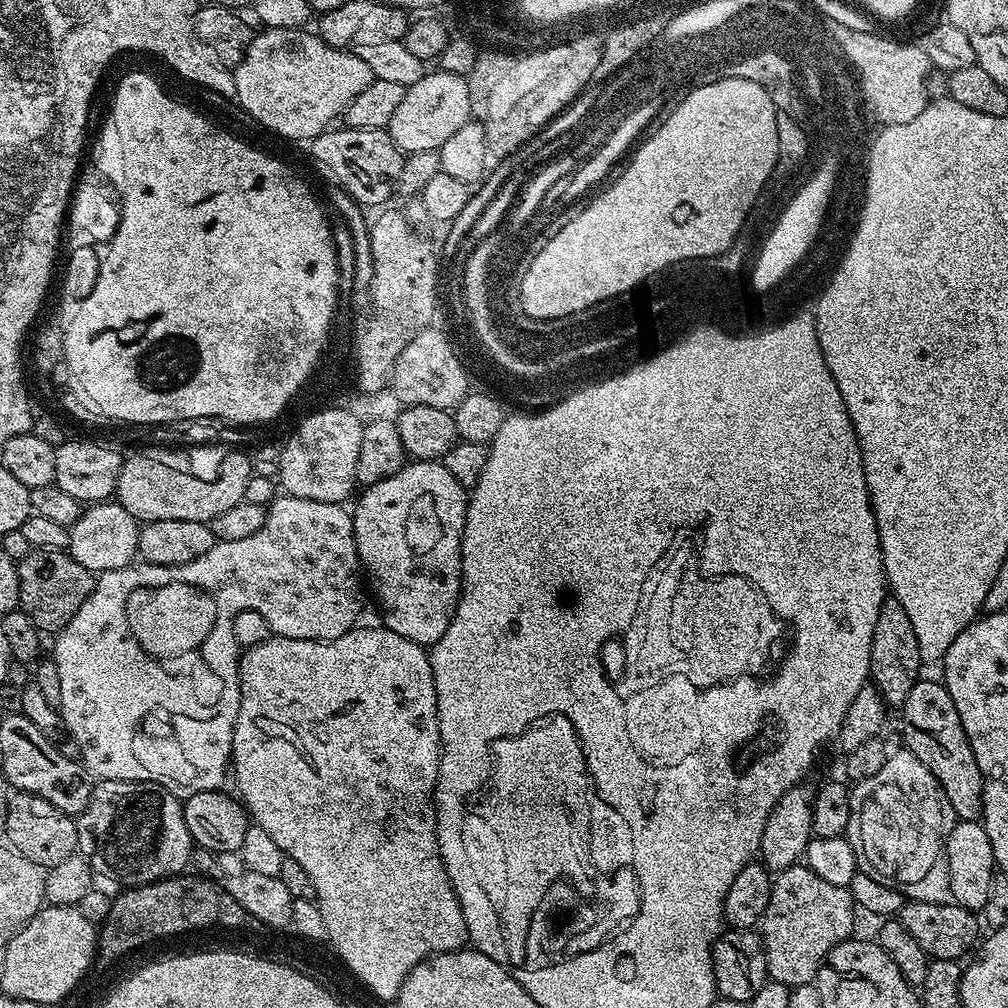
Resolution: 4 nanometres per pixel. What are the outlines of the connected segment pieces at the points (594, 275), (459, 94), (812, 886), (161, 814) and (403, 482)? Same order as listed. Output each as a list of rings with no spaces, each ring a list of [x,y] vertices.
[[[740,77],[719,80],[713,84],[695,88],[693,92],[688,93],[671,112],[667,113],[655,125],[655,128],[657,127],[656,133],[636,153],[634,153],[635,151],[631,153],[633,156],[632,161],[628,164],[628,169],[597,200],[589,199],[586,210],[582,210],[582,214],[578,218],[568,222],[562,230],[558,231],[558,234],[554,235],[554,238],[550,238],[538,250],[538,254],[530,262],[525,276],[519,281],[522,312],[530,318],[538,320],[575,317],[577,314],[583,314],[582,312],[586,311],[587,308],[602,303],[603,300],[612,300],[615,296],[620,296],[623,292],[638,287],[643,280],[649,279],[651,281],[654,274],[658,274],[664,268],[677,266],[685,261],[706,260],[710,256],[722,254],[734,243],[736,237],[741,235],[752,204],[755,203],[761,190],[764,189],[771,172],[775,170],[776,155],[778,154],[776,113],[774,102],[771,101],[770,94],[763,86],[757,82],[743,80]]]
[[[428,70],[422,78],[418,78],[418,82],[414,82],[414,86],[405,88],[402,102],[394,109],[394,115],[390,117],[386,131],[405,154],[422,150],[439,150],[442,142],[447,142],[471,119],[473,115],[467,76]]]
[[[803,863],[775,873],[770,902],[758,925],[758,932],[764,941],[766,950],[768,979],[782,982],[790,989],[813,983],[821,964],[827,960],[830,950],[834,950],[834,946],[838,946],[843,940],[853,935],[852,923],[855,922],[856,916],[858,917],[858,912],[852,903],[851,891],[848,888],[826,882]]]
[[[102,780],[92,785],[92,797],[76,820],[79,855],[89,861],[97,873],[105,872],[126,888],[147,886],[169,876],[179,876],[192,863],[194,841],[186,830],[184,805],[181,797],[160,787],[139,780]]]
[[[412,460],[405,463],[404,467],[398,470],[398,474],[390,474],[390,478],[382,478],[382,482],[374,482],[367,485],[359,493],[359,496],[360,501],[357,502],[356,508],[354,507],[352,512],[356,553],[360,556],[360,562],[367,579],[368,576],[372,579],[370,592],[371,595],[372,592],[376,595],[376,604],[380,607],[380,616],[384,619],[381,620],[383,627],[394,630],[394,634],[402,634],[402,638],[410,638],[410,642],[415,644],[425,646],[437,644],[442,638],[442,634],[446,634],[446,626],[450,626],[456,603],[460,597],[460,571],[462,570],[460,547],[462,546],[462,534],[464,533],[464,523],[466,522],[469,493],[458,482],[458,478],[454,478],[454,474],[450,474],[450,470],[446,470],[444,463],[435,460]]]

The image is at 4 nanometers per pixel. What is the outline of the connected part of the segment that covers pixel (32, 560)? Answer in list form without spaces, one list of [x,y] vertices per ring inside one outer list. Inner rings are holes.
[[[33,548],[26,558],[18,561],[19,611],[26,613],[42,634],[62,631],[66,622],[78,614],[82,602],[90,598],[95,585],[96,576],[66,550]]]

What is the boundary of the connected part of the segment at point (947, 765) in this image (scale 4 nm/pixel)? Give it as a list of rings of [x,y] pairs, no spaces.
[[[920,678],[913,689],[906,695],[906,700],[902,705],[904,712],[904,744],[903,747],[907,751],[914,754],[914,758],[918,758],[918,762],[922,762],[922,766],[926,766],[926,770],[930,770],[930,774],[934,774],[934,778],[938,778],[938,782],[942,786],[942,790],[946,790],[946,798],[950,798],[950,806],[954,806],[954,814],[957,821],[962,820],[980,820],[984,814],[984,779],[982,778],[982,770],[978,770],[978,758],[974,758],[974,750],[970,750],[970,742],[966,730],[962,730],[962,718],[958,718],[958,710],[954,706],[954,698],[950,698],[948,687],[945,686],[939,679],[926,680]]]

